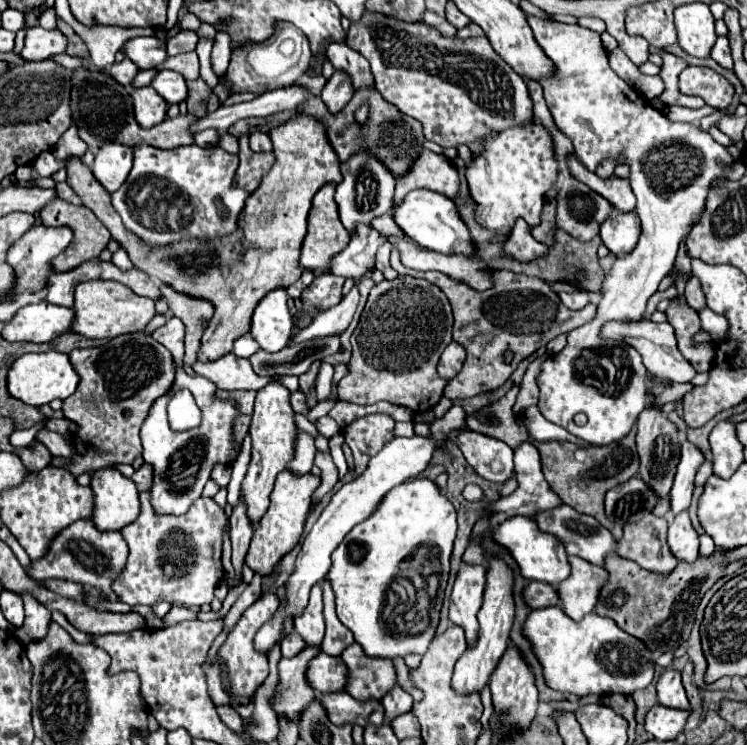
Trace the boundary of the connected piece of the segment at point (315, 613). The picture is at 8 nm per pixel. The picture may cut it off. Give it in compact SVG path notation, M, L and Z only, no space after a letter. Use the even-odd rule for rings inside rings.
M314 585L310 591L310 601L306 611L294 619L294 631L308 643L320 645L324 637L324 617L322 617L322 587Z

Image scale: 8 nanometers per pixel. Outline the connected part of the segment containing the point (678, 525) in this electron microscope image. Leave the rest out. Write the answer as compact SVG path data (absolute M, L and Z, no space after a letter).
M688 509L686 511L680 511L670 521L670 527L668 527L668 545L670 545L672 553L678 559L682 559L682 561L692 563L698 557L698 547L700 547L698 533L692 527Z

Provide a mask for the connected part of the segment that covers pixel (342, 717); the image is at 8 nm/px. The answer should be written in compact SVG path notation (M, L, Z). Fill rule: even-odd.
M338 691L338 693L326 693L318 697L322 701L322 705L326 707L330 721L334 725L382 725L384 723L384 711L382 711L382 703L376 699L368 699L368 701L360 701L354 699L350 695L346 695L346 691Z

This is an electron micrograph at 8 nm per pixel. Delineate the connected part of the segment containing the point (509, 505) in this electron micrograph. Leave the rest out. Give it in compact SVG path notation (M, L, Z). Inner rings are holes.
M524 441L514 449L514 467L518 473L518 489L510 497L496 501L494 507L490 507L490 513L534 517L536 513L562 505L562 499L550 489L540 471L540 455L532 443Z

